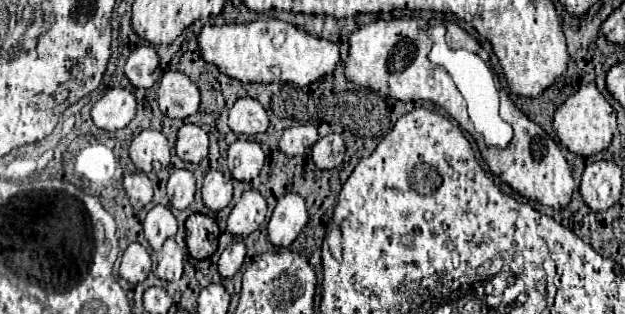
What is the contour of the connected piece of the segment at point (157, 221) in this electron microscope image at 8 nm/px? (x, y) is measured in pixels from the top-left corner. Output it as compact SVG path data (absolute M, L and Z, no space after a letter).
M154 206L144 218L144 234L154 252L162 248L162 244L176 234L176 218L166 206Z

